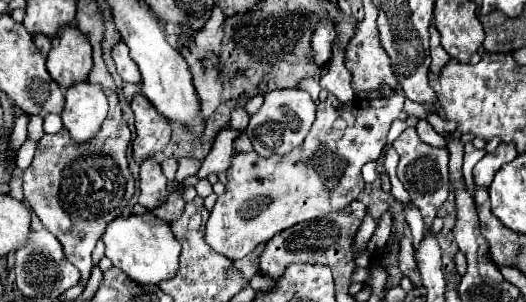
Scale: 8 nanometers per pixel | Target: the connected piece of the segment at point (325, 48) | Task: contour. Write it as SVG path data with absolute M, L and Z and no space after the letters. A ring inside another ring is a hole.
M318 24L318 28L314 30L314 36L312 36L316 64L326 64L330 60L332 40L334 40L334 28L330 24Z

